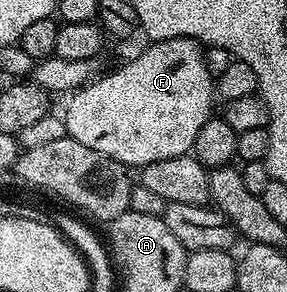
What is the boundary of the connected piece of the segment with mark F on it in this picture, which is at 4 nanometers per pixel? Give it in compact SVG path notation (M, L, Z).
M174 38L147 44L136 58L129 59L112 74L104 73L66 99L67 115L61 119L66 137L128 168L142 168L157 160L173 160L182 154L191 154L197 132L201 132L213 117L211 98L216 97L211 73L209 68L205 68L203 51L204 47L194 38Z

